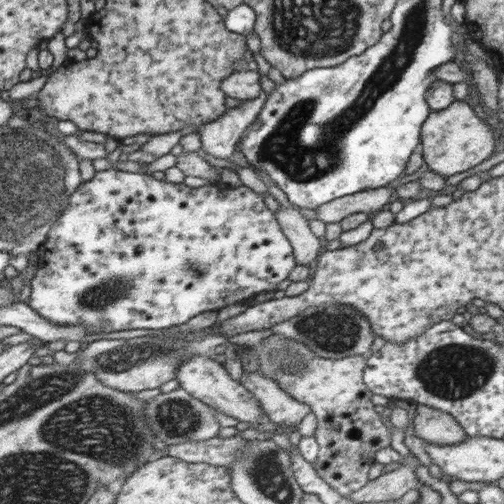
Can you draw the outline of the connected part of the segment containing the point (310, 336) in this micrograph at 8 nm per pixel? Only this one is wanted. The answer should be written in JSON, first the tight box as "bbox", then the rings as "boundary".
{"bbox":[271,304,375,360],"boundary":[[[346,304],[310,306],[304,312],[300,312],[299,316],[279,322],[271,329],[278,335],[284,335],[287,339],[294,339],[294,342],[302,343],[315,355],[322,356],[322,359],[331,360],[368,354],[375,338],[366,316]]]}

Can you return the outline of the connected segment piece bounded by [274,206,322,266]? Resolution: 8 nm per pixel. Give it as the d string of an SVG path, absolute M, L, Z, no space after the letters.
M281 206L279 212L274 214L284 235L292 245L296 264L308 266L312 260L316 260L319 257L322 242L310 231L309 222L301 214L300 208Z

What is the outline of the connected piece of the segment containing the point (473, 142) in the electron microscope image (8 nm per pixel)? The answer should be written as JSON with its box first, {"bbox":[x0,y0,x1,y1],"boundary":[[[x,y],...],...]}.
{"bbox":[420,101,497,177],"boundary":[[[455,101],[449,108],[440,111],[432,111],[428,119],[422,124],[420,152],[427,164],[427,168],[443,177],[454,176],[460,172],[466,172],[474,166],[478,166],[494,153],[497,140],[493,138],[490,125],[483,122],[476,112],[465,101]]]}

